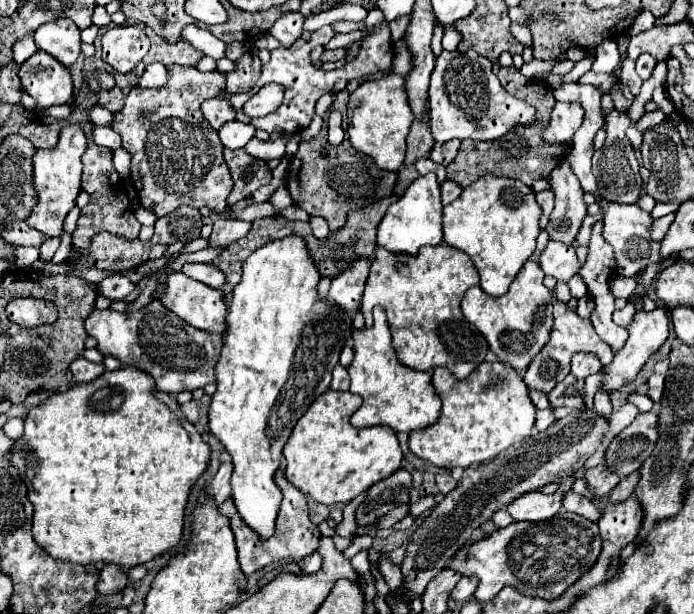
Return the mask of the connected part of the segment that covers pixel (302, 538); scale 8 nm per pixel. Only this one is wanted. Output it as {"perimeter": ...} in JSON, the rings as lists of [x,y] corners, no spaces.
{"perimeter":[[[278,469],[276,471],[276,477],[274,477],[276,485],[280,487],[284,499],[282,499],[282,505],[280,505],[280,511],[278,511],[278,517],[276,517],[276,533],[274,537],[270,539],[260,539],[260,535],[256,535],[250,527],[246,527],[246,523],[240,519],[236,507],[234,507],[234,501],[232,497],[226,499],[222,505],[220,505],[220,511],[222,515],[230,517],[230,525],[232,525],[232,531],[236,535],[236,545],[238,545],[238,553],[240,553],[240,567],[246,575],[252,575],[254,571],[266,567],[268,563],[274,563],[274,561],[282,561],[282,559],[290,559],[290,561],[300,561],[304,559],[306,555],[312,555],[318,545],[320,545],[320,531],[318,527],[310,521],[310,515],[308,515],[308,501],[306,501],[306,495],[298,489],[294,489],[286,477],[284,477],[284,471]]]}

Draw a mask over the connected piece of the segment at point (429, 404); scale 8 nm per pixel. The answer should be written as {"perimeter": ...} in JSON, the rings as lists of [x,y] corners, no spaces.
{"perimeter":[[[382,307],[374,309],[374,327],[354,331],[352,335],[354,361],[348,369],[352,385],[350,391],[364,399],[362,407],[350,417],[350,423],[358,429],[386,425],[394,431],[412,433],[424,427],[430,427],[440,417],[440,397],[432,387],[430,373],[414,371],[396,361],[396,351],[392,349],[392,337]]]}

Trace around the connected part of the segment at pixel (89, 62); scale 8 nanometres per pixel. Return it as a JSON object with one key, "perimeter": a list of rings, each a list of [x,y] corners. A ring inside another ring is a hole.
{"perimeter":[[[110,24],[99,28],[98,36],[94,41],[94,46],[96,48],[96,55],[88,57],[88,59],[85,59],[84,61],[82,76],[87,78],[90,84],[90,89],[93,92],[99,91],[98,81],[94,75],[94,72],[100,69],[111,70],[111,67],[109,65],[106,65],[101,59],[102,55],[101,39],[102,35],[104,35],[104,33],[113,26],[114,26],[113,24]]]}

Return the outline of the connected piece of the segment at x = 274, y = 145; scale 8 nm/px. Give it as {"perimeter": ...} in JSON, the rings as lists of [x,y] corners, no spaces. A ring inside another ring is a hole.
{"perimeter":[[[282,135],[276,141],[260,141],[260,139],[250,139],[244,151],[252,157],[258,157],[264,161],[271,159],[280,159],[286,153],[288,136]]]}

